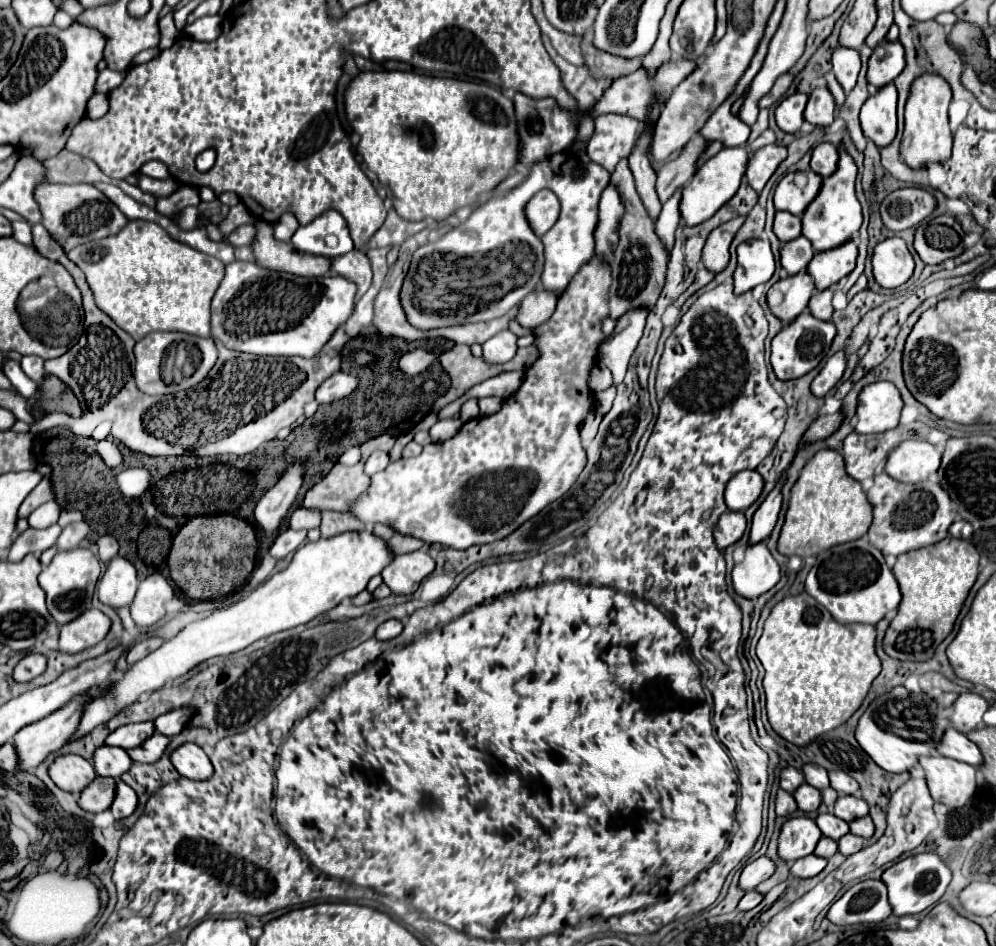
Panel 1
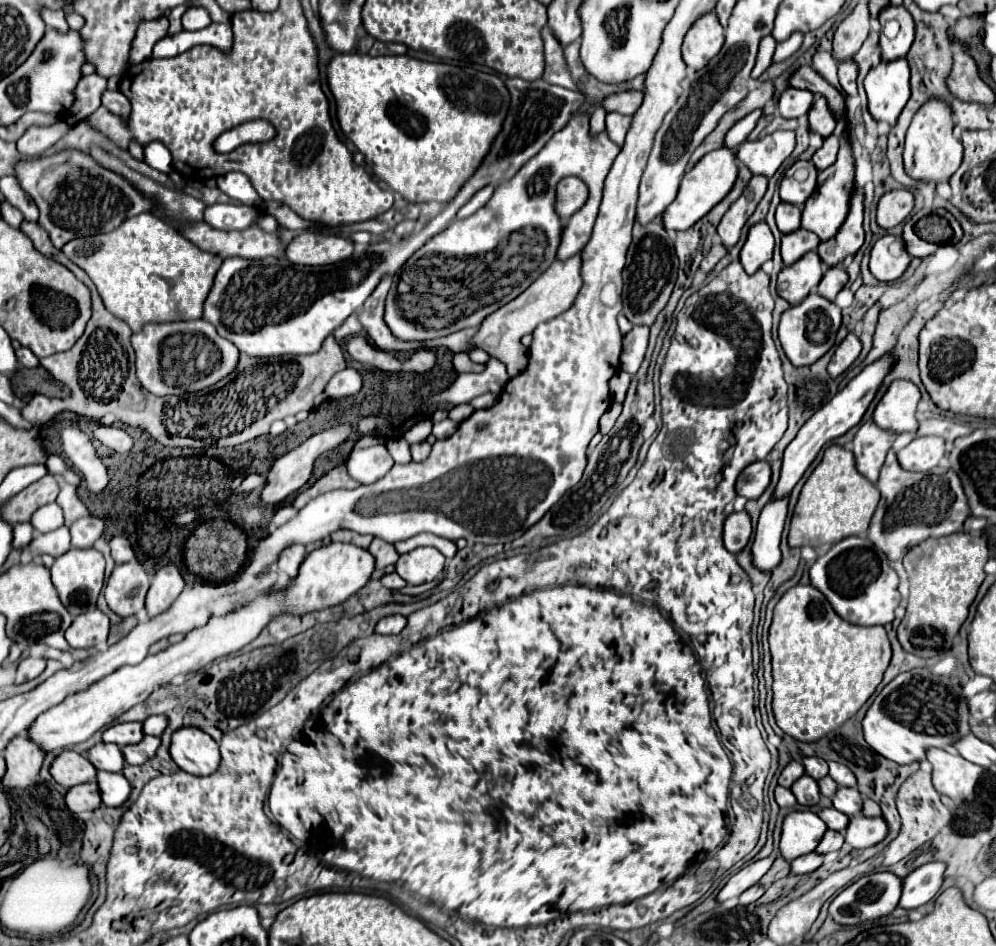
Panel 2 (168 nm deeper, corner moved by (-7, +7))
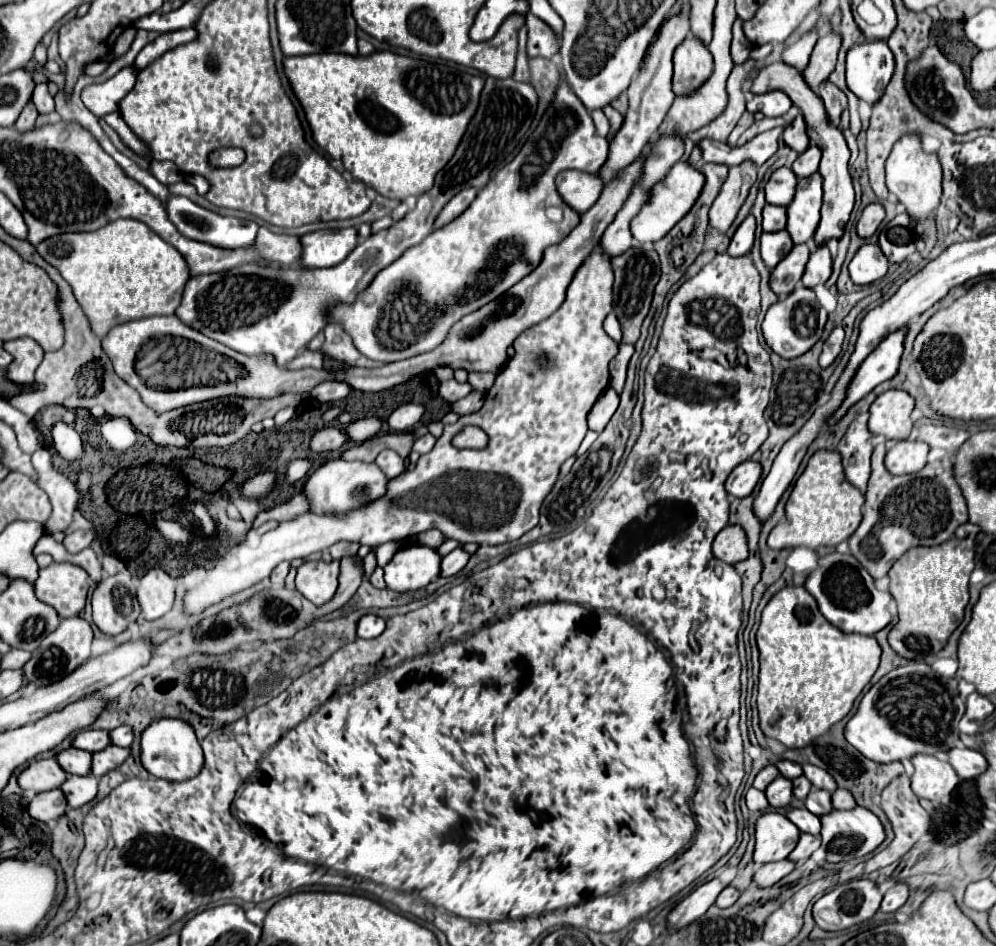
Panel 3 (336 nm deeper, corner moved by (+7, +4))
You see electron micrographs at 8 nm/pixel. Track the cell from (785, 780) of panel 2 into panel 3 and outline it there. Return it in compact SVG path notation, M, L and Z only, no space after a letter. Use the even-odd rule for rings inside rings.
M767 765L767 767L763 767L763 769L757 773L757 777L755 777L755 781L753 781L753 787L759 789L759 791L765 791L765 787L767 787L775 777L779 777L777 767L775 767L775 765Z

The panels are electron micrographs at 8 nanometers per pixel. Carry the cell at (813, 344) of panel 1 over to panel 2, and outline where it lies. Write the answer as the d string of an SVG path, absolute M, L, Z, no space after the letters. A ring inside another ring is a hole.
M811 292L809 298L805 298L797 306L791 306L781 316L779 340L785 356L793 366L809 366L817 362L835 344L835 334L839 326L841 326L841 310L833 302L825 302L825 298L819 298L817 292Z

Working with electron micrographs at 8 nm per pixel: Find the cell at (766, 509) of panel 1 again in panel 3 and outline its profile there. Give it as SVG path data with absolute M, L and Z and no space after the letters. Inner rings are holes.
M907 325L889 333L877 345L877 349L861 363L861 369L857 371L857 377L853 377L853 381L849 385L849 393L847 393L841 409L837 409L837 413L833 415L833 421L841 419L851 405L855 405L869 391L873 391L879 383L891 379L897 373L899 361L903 355L905 335L907 335Z

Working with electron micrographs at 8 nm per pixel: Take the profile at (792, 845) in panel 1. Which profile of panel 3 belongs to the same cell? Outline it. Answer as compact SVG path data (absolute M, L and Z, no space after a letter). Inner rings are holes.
M763 813L755 823L755 849L753 849L753 863L765 865L771 861L787 859L797 843L799 831L785 821L781 813Z

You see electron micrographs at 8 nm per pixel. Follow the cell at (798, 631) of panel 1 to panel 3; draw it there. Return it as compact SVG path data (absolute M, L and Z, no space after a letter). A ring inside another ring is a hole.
M789 585L775 593L761 613L761 625L757 631L759 645L759 719L765 737L781 741L789 749L805 747L819 735L827 733L831 725L841 721L853 707L863 687L871 681L879 667L881 647L875 637L849 635L833 627L819 611L817 601L805 587Z

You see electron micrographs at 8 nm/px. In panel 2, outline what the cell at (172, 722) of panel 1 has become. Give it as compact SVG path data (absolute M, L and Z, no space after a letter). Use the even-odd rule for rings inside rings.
M149 716L143 722L145 734L151 734L151 736L161 736L165 728L167 728L167 718L165 716Z

